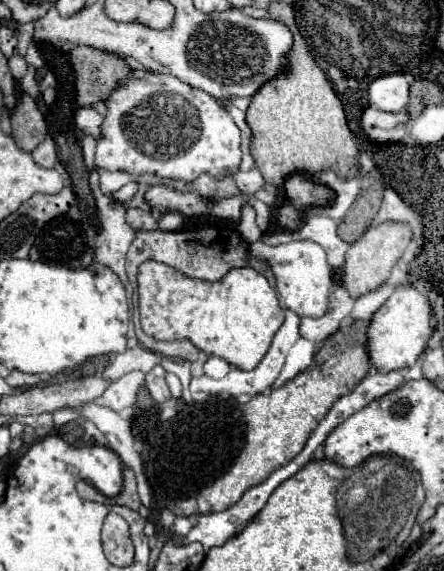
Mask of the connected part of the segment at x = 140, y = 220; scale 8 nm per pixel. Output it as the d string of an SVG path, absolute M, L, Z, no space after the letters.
M128 208L128 224L134 230L156 230L158 228L158 222L152 216L152 212L140 210L140 208Z

